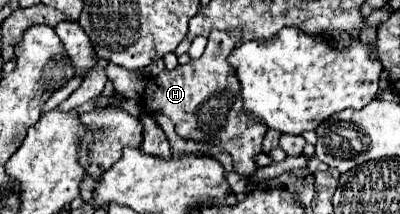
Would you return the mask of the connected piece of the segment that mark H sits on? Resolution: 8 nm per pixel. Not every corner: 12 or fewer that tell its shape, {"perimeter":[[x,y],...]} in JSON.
{"perimeter":[[212,31],[200,59],[162,71],[144,105],[180,137],[222,147],[252,175],[268,127],[244,113],[228,55]]}

